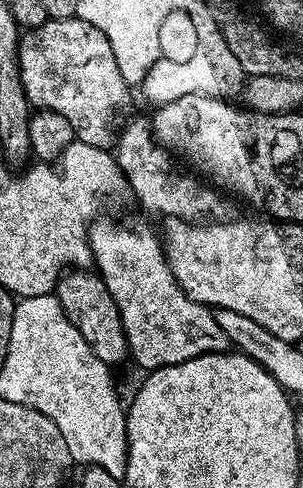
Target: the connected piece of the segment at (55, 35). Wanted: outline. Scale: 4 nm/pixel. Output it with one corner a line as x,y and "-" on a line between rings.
76,16
55,18
43,23
39,28
28,31
22,37
18,52
21,83
29,97
30,107
38,111
50,110
59,112
59,116
67,116
76,141
83,144
109,148
116,143
119,127
127,118
125,109
129,106
131,87
123,80
123,72
119,72
119,64
115,64
115,52
111,52
111,44
107,36
99,32
99,28
87,24

